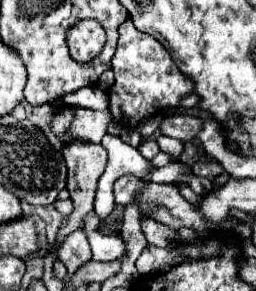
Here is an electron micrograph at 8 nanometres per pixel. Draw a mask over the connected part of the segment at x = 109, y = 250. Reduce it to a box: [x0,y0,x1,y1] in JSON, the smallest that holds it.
[88,233,124,261]

